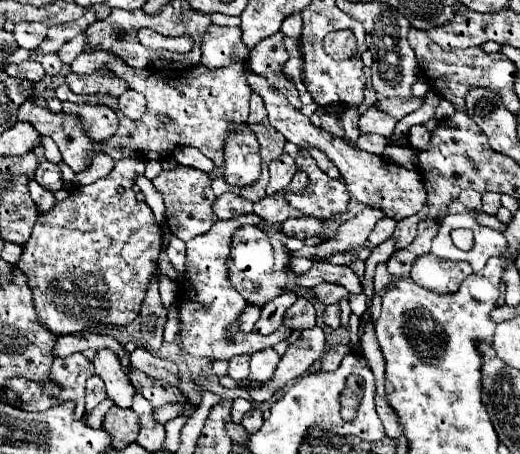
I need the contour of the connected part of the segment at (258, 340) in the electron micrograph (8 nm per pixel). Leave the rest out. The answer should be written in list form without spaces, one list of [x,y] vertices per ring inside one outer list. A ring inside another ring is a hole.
[[[257,214],[249,216],[237,216],[233,220],[217,220],[217,224],[211,226],[209,232],[193,238],[187,242],[187,280],[193,286],[191,292],[181,290],[181,342],[183,348],[199,358],[207,360],[229,360],[235,354],[255,354],[257,350],[273,348],[277,342],[287,340],[291,330],[281,326],[277,332],[270,335],[243,334],[237,328],[237,320],[243,314],[243,308],[247,306],[245,298],[233,288],[233,284],[227,278],[227,266],[225,260],[229,258],[229,244],[233,238],[233,232],[245,224],[263,226],[265,220]],[[231,330],[235,334],[237,342],[229,342],[225,338],[225,332]]]

